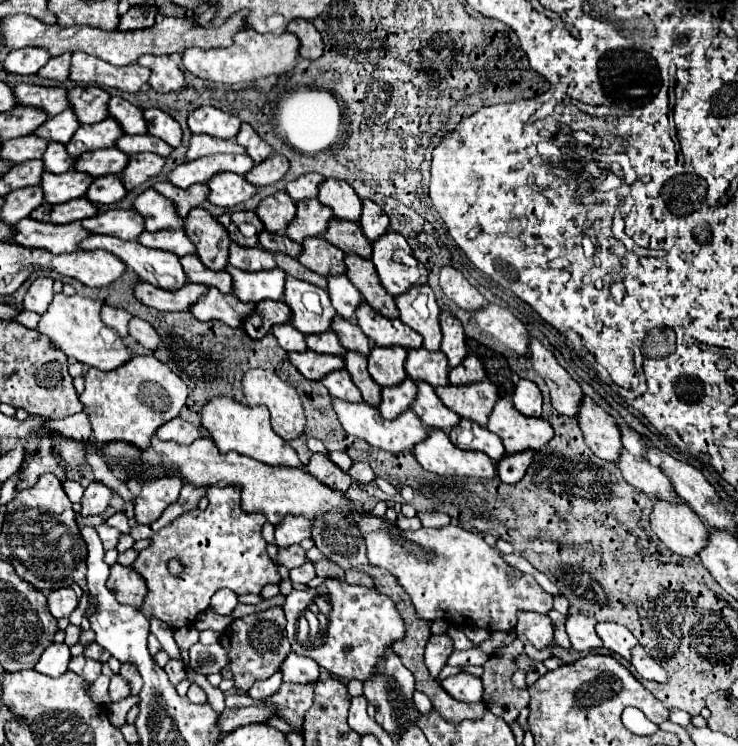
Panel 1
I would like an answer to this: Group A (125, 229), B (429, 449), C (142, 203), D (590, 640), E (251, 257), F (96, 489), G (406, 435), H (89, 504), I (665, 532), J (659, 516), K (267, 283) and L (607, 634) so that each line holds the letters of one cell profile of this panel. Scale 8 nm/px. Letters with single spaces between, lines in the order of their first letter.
A
B
C
D
E
F H
G
I J
K
L

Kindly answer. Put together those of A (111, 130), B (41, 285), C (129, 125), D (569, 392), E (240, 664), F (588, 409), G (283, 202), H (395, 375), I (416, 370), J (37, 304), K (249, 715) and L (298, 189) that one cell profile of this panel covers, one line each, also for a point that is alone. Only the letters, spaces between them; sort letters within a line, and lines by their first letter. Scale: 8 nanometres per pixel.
A
B J
C
D
E
F
G
H
I
K
L

